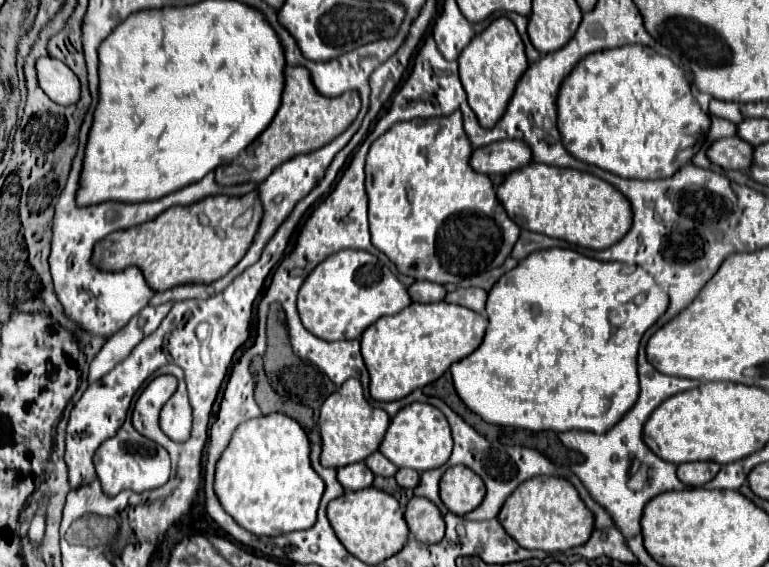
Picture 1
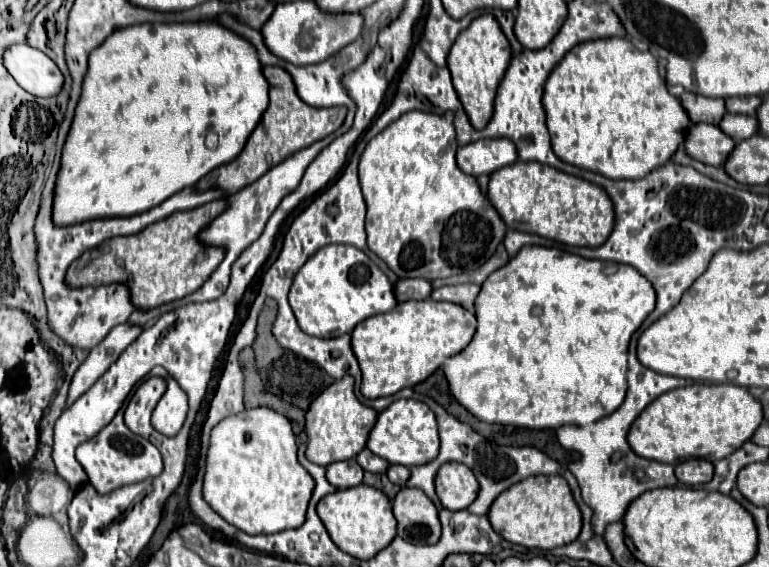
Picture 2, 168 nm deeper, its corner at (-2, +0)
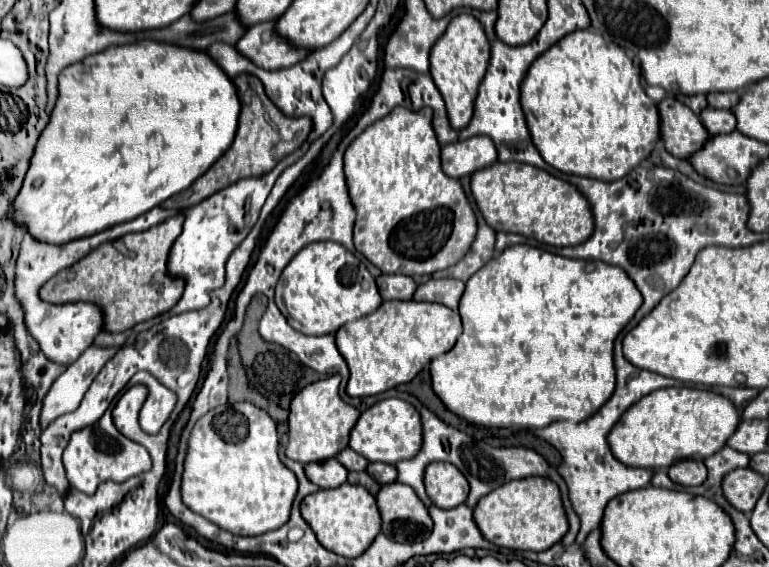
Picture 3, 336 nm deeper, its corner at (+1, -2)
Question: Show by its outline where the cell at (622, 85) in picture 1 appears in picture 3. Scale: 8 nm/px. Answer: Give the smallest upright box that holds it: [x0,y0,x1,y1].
[522,30,660,182]

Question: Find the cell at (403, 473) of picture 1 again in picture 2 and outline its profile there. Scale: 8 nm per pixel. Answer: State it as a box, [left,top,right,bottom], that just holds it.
[387,466,411,486]

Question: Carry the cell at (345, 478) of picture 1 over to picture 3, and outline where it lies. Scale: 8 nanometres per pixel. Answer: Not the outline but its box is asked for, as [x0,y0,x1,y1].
[304,458,348,488]

